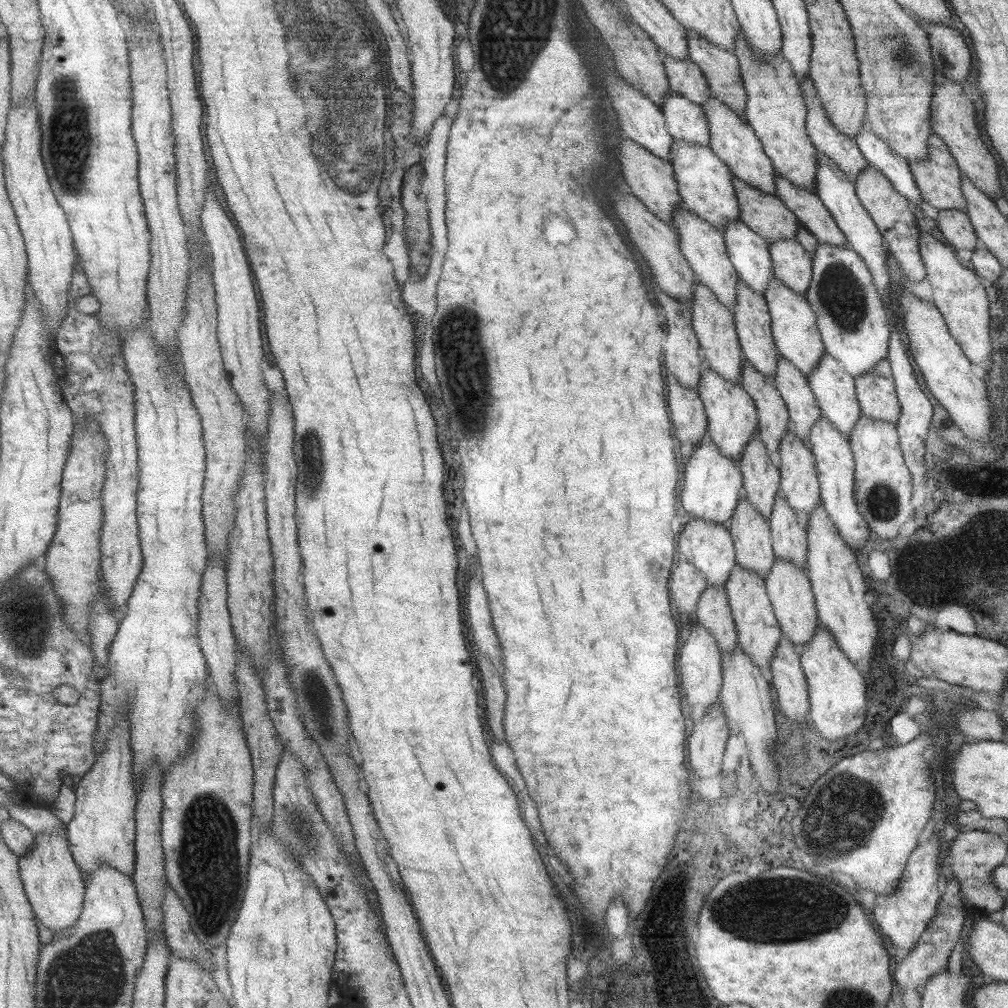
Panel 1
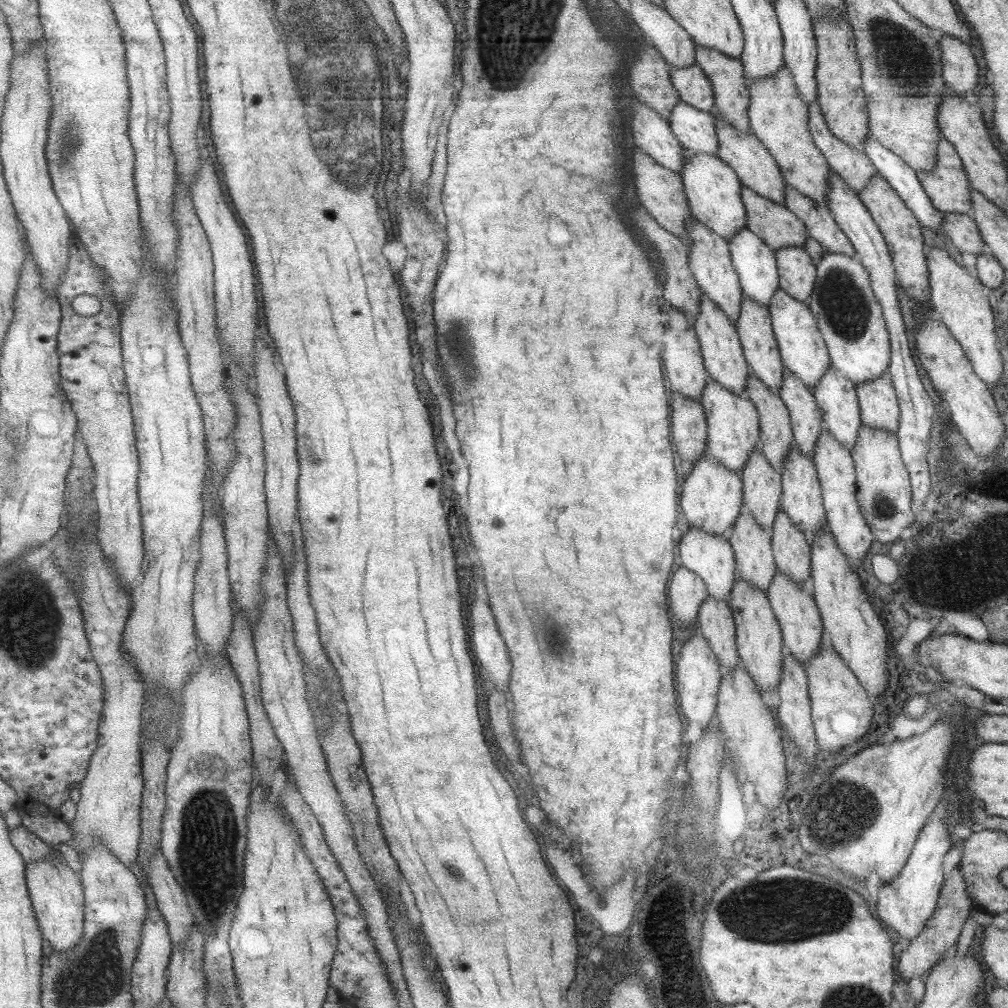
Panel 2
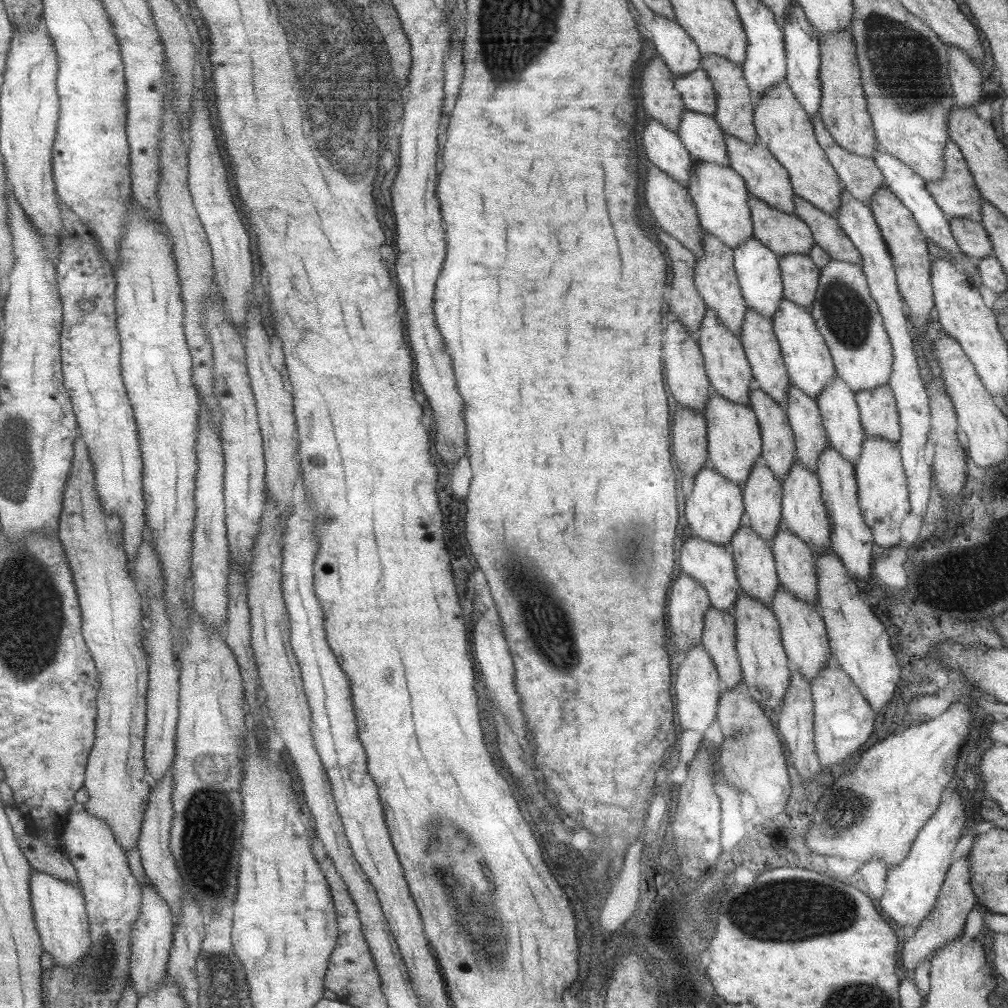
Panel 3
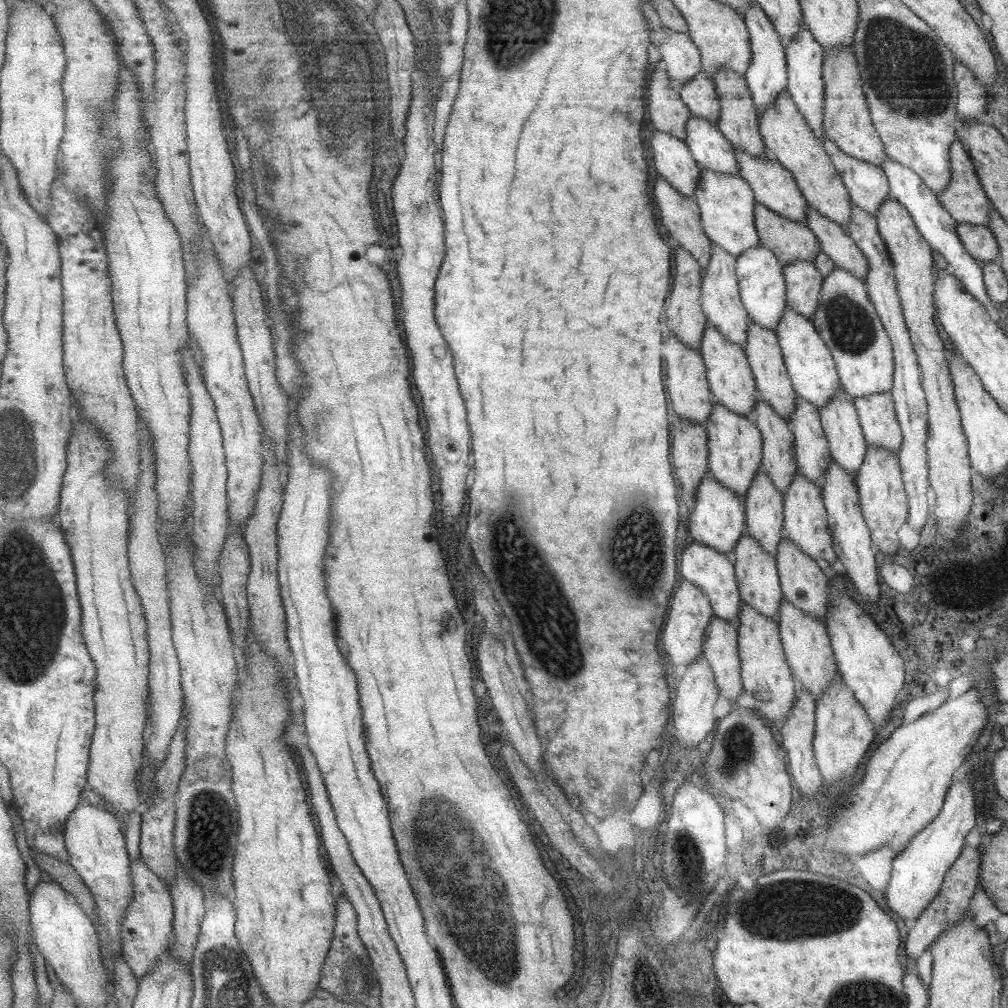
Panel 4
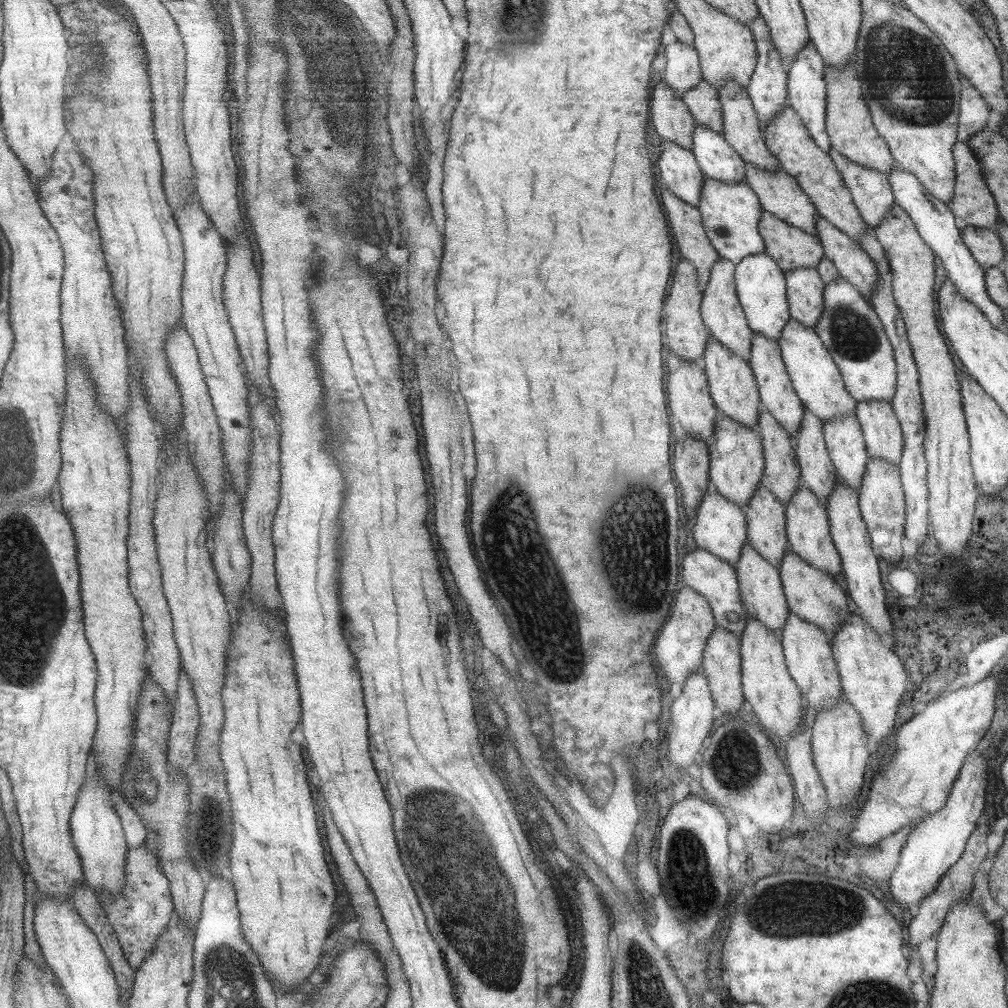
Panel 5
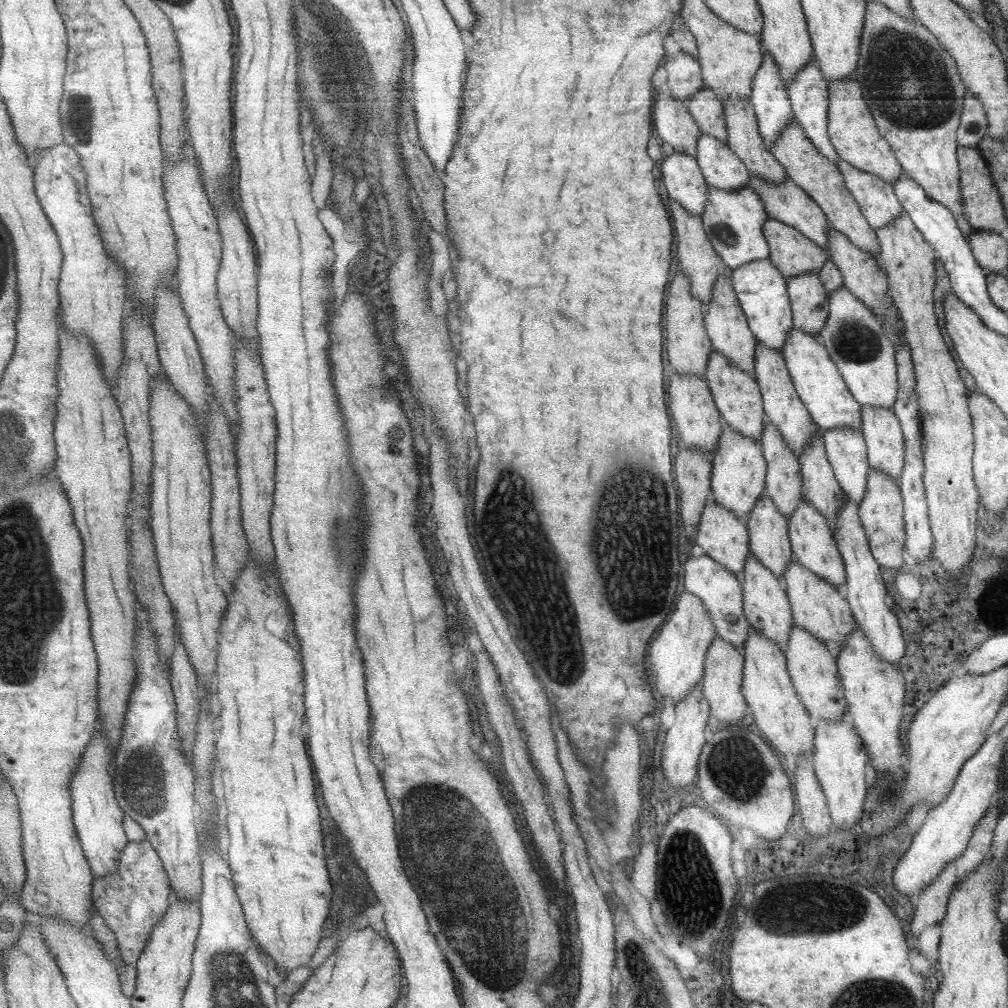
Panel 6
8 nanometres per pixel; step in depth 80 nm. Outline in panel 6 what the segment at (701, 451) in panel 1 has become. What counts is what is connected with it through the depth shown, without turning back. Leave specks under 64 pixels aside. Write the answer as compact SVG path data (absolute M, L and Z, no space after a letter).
M711 498L701 511L696 524L695 544L703 549L705 555L740 578L744 560L750 554L745 519L734 516Z

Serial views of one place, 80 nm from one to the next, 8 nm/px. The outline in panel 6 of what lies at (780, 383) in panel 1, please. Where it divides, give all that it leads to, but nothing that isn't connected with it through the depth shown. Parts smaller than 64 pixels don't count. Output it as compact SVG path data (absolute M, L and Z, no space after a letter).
M819 431L798 454L797 461L802 476L802 496L826 518L831 527L842 505L843 492L827 460Z

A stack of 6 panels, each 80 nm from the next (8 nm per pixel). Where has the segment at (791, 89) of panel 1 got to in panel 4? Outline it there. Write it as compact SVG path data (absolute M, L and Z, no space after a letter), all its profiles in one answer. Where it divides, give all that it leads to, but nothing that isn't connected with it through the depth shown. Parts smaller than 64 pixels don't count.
M786 88L780 90L776 99L759 113L758 131L769 155L793 176L795 185L806 200L806 204L812 206L818 214L825 216L829 221L845 228L851 218L850 196L829 156L824 152L820 140L807 126Z

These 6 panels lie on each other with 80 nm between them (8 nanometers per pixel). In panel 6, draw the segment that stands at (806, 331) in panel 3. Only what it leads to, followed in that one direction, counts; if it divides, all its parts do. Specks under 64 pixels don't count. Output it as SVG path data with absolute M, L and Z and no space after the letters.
M791 327L780 346L780 353L784 358L792 385L817 428L831 430L851 427L860 431L862 406L855 402L847 390L835 363L829 358L829 353L816 336Z

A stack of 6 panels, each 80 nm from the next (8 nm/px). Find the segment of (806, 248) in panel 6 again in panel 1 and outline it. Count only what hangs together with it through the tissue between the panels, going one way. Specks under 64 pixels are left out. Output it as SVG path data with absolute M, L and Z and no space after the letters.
M734 175L731 185L737 199L739 221L767 242L794 239L799 222L777 195L761 192Z

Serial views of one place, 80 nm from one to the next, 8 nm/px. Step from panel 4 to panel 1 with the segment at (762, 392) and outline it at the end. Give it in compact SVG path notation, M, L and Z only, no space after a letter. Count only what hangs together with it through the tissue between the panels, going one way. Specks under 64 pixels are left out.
M738 278L734 301L732 317L734 318L734 327L740 344L741 356L743 360L751 363L754 369L773 379L778 350L770 331L770 314L768 313L766 300L761 294L753 292Z

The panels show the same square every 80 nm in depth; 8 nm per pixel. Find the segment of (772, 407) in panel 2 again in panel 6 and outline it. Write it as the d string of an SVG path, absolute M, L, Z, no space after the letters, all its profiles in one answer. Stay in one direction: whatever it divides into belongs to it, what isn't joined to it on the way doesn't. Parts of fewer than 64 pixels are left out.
M765 419L760 447L766 460L764 493L775 508L787 518L803 499L802 476L796 454L786 445L779 431Z

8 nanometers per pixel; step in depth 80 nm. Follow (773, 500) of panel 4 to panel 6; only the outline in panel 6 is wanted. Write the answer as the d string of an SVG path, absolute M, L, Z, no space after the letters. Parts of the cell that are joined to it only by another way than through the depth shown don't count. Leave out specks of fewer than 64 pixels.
M761 493L745 516L748 547L766 569L781 579L787 563L793 558L788 539L787 519L765 493Z

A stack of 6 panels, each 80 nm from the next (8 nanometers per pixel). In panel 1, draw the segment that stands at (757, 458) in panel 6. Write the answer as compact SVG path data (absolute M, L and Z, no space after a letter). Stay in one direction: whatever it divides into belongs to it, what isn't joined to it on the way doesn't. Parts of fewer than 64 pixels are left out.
M706 365L698 378L695 391L704 406L707 417L707 435L721 454L733 462L738 462L743 446L755 435L758 424L757 409L753 399L743 390L740 383L726 381L717 374L717 371Z

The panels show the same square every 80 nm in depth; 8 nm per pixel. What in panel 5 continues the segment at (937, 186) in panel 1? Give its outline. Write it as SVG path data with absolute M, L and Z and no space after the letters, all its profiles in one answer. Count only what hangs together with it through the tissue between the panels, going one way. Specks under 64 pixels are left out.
M956 140L952 152L955 164L955 184L953 187L953 196L946 204L949 207L949 211L951 211L951 214L953 214L953 217L955 217L955 220L960 225L978 226L994 230L999 213L997 213L993 197L985 181L983 181L983 177L981 177L981 170L977 159L973 157L973 152L969 150L966 142Z

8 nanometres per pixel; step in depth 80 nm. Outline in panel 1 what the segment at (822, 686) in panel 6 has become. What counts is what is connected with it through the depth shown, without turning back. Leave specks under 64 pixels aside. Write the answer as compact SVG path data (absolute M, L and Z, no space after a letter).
M774 557L769 572L764 576L764 587L781 633L785 634L789 638L789 642L797 649L801 645L807 644L813 638L819 622L816 618L814 596L806 571L788 560Z

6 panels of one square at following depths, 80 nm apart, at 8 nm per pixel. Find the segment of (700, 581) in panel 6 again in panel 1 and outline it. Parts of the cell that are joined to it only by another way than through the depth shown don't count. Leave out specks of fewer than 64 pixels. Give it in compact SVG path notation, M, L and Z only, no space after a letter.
M690 517L690 519L679 528L677 538L681 557L690 562L706 578L707 584L723 587L726 578L735 562L734 544L724 523L711 522L702 518Z

